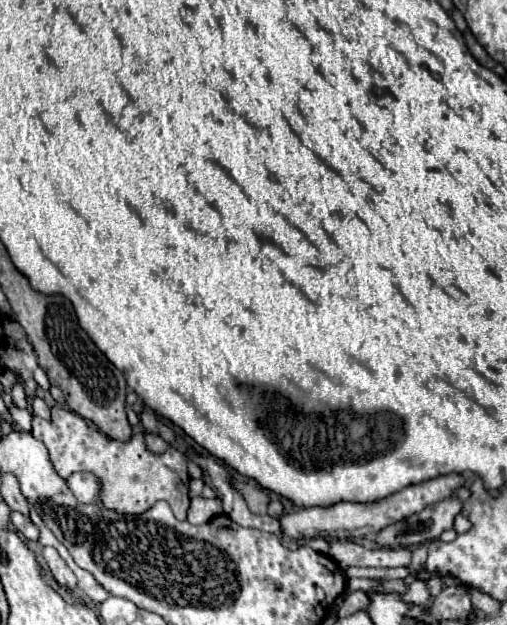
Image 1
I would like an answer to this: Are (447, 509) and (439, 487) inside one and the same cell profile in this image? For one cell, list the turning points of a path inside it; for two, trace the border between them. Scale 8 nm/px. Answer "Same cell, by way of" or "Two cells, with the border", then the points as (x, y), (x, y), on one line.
Two cells, with the border (374, 541), (381, 529), (393, 525), (397, 521), (409, 518), (411, 515), (420, 513), (430, 504), (452, 497)

